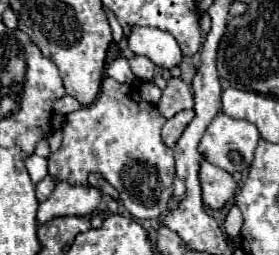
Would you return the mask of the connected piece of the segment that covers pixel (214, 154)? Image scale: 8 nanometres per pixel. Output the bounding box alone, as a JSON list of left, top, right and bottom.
[199,111,259,173]

